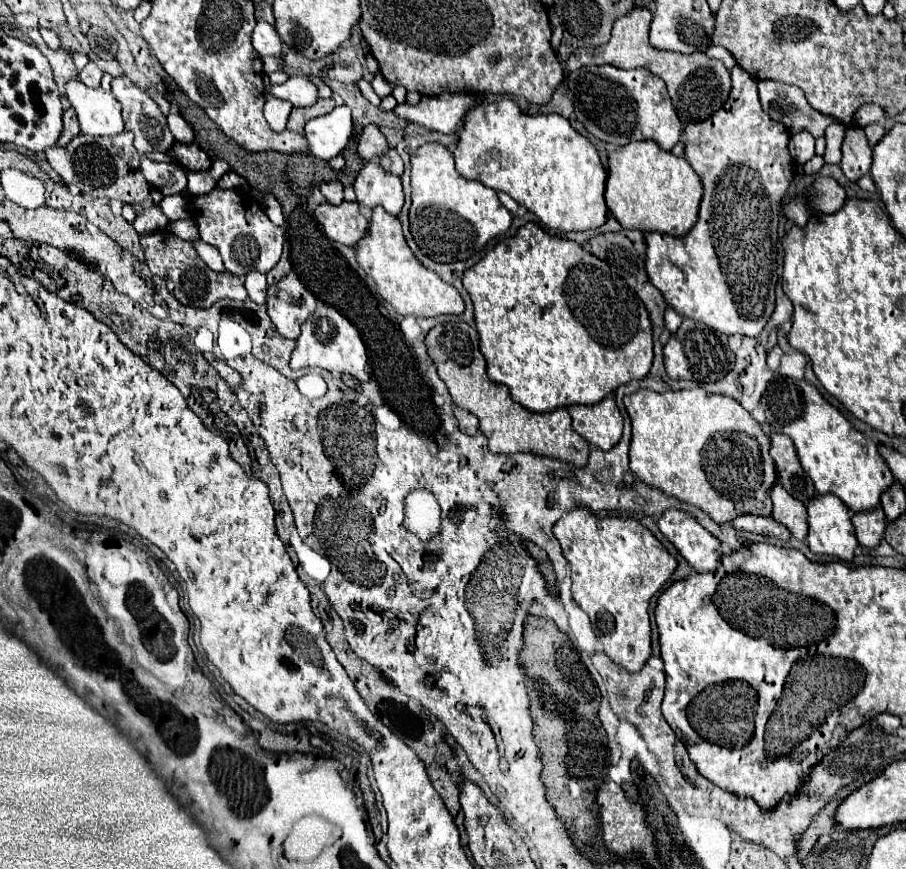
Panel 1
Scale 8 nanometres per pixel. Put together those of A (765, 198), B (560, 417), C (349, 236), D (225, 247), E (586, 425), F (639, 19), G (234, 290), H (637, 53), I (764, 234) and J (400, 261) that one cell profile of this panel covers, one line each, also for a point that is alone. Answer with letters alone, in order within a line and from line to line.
A I
B
C
D
E
F H
G
J

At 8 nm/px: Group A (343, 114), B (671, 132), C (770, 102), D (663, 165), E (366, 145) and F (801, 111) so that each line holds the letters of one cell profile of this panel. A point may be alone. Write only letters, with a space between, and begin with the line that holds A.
A
B
C F
D
E

